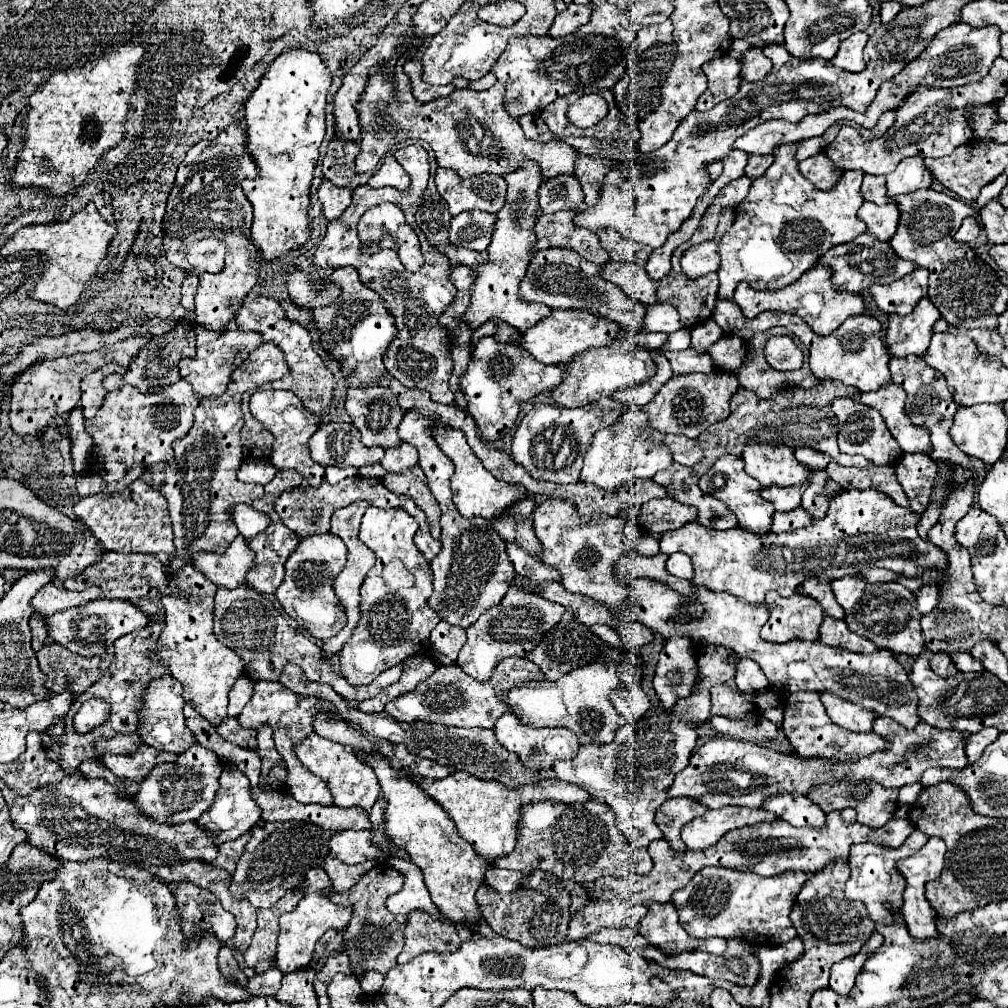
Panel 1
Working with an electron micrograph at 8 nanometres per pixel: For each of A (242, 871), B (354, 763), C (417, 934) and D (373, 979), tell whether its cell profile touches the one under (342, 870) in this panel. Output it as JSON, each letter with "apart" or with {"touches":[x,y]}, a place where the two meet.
{"A":{"touches":[323,858]},"B":"apart","C":"apart","D":"apart"}

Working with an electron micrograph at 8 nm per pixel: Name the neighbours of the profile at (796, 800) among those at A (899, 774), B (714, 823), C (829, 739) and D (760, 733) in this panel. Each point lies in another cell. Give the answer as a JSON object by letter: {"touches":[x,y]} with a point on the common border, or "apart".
{"A":{"touches":[784,793]},"B":{"touches":[770,811]},"C":"apart","D":"apart"}

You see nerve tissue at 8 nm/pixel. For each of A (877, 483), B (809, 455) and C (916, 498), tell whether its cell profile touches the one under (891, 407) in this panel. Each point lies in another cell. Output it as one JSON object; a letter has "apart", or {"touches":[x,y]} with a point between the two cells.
{"A":"apart","B":"apart","C":{"touches":[916,453]}}

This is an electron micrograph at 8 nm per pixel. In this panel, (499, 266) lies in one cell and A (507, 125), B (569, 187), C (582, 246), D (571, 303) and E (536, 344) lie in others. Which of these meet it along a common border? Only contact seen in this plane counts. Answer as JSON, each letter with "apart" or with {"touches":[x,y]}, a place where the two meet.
{"A":{"touches":[523,165]},"B":{"touches":[537,195]},"C":{"touches":[533,235]},"D":{"touches":[519,287]},"E":{"touches":[537,321]}}

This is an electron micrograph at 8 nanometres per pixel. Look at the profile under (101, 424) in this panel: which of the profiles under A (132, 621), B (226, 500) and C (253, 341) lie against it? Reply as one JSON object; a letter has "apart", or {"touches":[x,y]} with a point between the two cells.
{"A":"apart","B":{"touches":[178,438]},"C":{"touches":[192,387]}}

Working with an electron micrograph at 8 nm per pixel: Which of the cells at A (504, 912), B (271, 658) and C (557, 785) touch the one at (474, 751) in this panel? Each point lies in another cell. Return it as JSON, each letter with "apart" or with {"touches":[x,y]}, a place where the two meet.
{"A":"apart","B":{"touches":[312,680]},"C":{"touches":[495,779]}}

